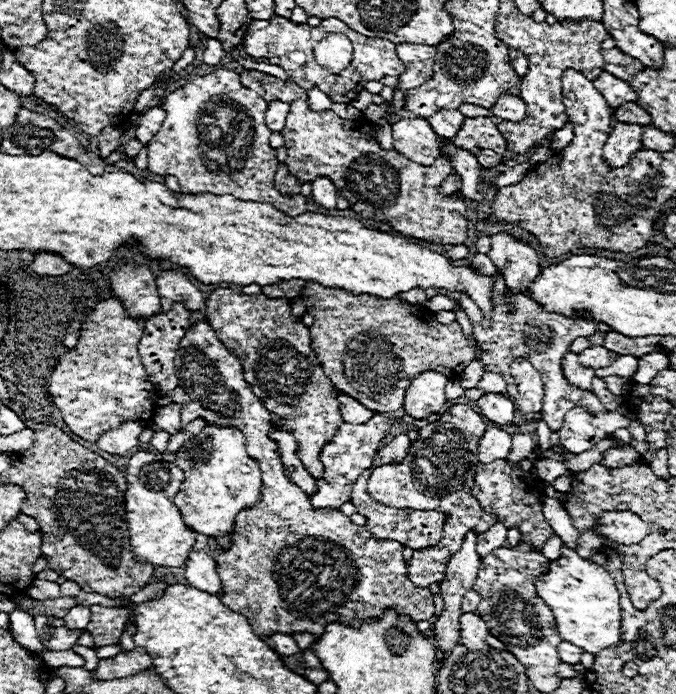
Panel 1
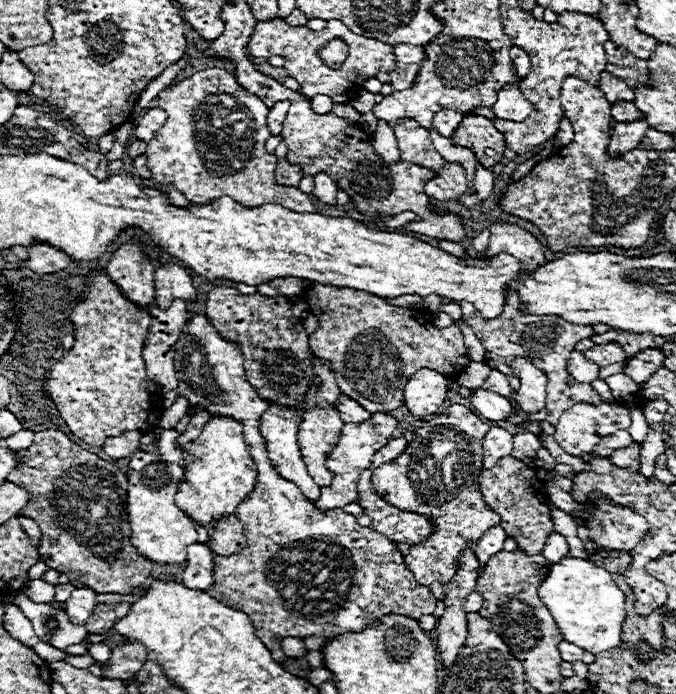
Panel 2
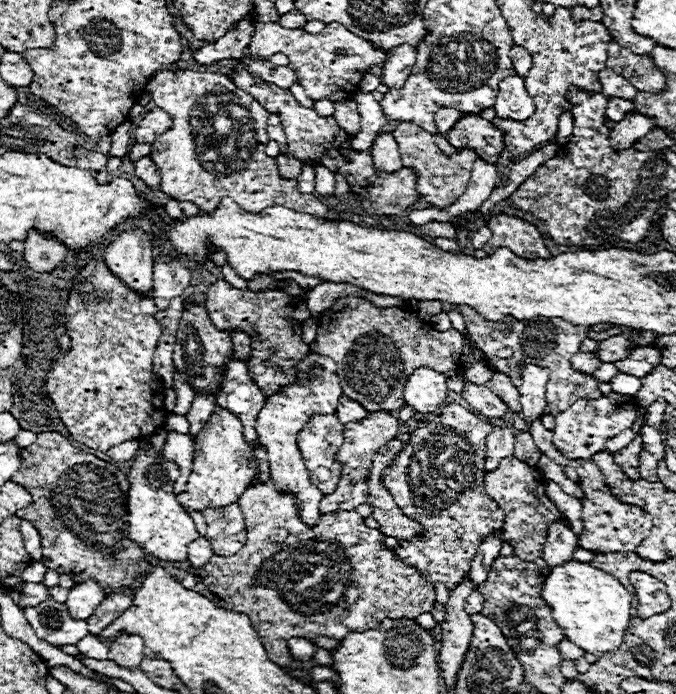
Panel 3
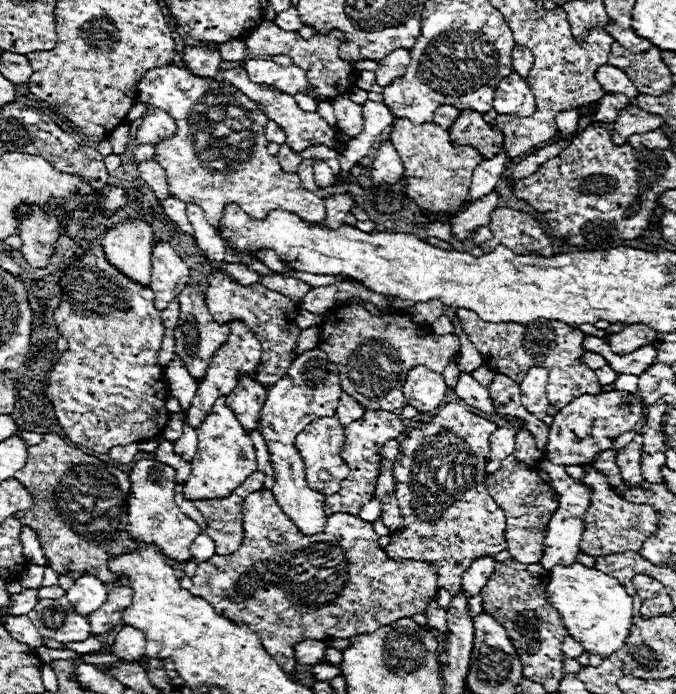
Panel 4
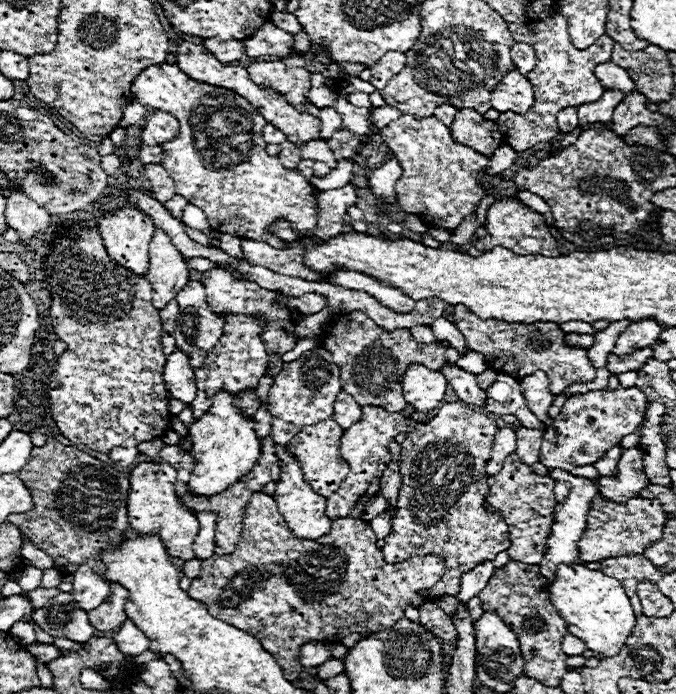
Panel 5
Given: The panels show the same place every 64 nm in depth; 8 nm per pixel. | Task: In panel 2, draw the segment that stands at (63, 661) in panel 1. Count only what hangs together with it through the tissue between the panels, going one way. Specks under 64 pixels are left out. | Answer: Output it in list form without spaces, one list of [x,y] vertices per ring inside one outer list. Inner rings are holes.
[[[68,654],[68,658],[66,658],[66,662],[68,664],[76,664],[76,668],[90,668],[92,664],[100,664],[100,662],[96,662],[92,656],[72,656],[72,654]]]

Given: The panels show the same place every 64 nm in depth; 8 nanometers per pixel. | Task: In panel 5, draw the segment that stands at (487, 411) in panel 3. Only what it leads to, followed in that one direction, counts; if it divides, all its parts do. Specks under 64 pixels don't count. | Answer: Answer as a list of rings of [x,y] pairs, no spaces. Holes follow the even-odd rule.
[[[446,362],[440,372],[446,376],[448,384],[454,388],[454,392],[458,394],[460,400],[468,402],[468,404],[478,404],[478,406],[484,406],[484,400],[486,400],[486,392],[478,388],[476,384],[476,376],[458,368],[458,366],[452,366],[450,362]]]

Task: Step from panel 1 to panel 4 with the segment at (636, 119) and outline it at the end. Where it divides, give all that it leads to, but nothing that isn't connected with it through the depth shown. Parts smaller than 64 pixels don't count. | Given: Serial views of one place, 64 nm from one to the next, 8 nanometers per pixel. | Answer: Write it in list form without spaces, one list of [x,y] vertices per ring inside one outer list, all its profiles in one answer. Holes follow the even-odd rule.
[[[604,94],[600,100],[598,100],[598,106],[596,106],[596,112],[594,114],[584,114],[580,116],[580,124],[578,124],[578,130],[586,128],[590,122],[614,122],[620,108],[624,104],[628,104],[630,98],[626,98],[624,94]]]

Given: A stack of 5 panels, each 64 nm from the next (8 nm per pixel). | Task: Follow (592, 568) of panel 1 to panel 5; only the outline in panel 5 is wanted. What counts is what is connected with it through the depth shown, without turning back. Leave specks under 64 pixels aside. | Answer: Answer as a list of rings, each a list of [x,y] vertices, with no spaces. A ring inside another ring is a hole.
[[[560,564],[556,570],[556,580],[550,586],[550,602],[560,616],[564,616],[568,632],[584,640],[588,650],[594,650],[602,656],[616,656],[624,648],[636,624],[630,598],[626,596],[622,584],[600,570],[590,570],[582,564]]]

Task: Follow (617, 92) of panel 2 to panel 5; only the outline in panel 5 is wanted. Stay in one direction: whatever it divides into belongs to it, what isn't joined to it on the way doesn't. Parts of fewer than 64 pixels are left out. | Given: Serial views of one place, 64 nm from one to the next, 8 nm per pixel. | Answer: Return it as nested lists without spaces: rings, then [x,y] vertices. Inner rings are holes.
[[[608,60],[604,64],[598,64],[594,68],[594,74],[604,84],[604,88],[620,88],[624,94],[632,92],[636,88],[632,78],[628,76],[628,72],[620,66],[616,66],[612,60]]]

